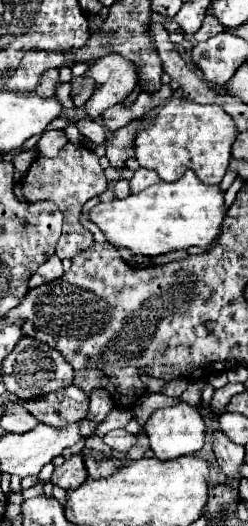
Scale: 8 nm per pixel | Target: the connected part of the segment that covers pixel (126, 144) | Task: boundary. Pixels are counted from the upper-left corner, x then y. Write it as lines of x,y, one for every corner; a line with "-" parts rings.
132,121
126,127
114,131
114,135
106,141
106,157
112,167
124,167
124,161
134,155
134,135
140,127
140,121

